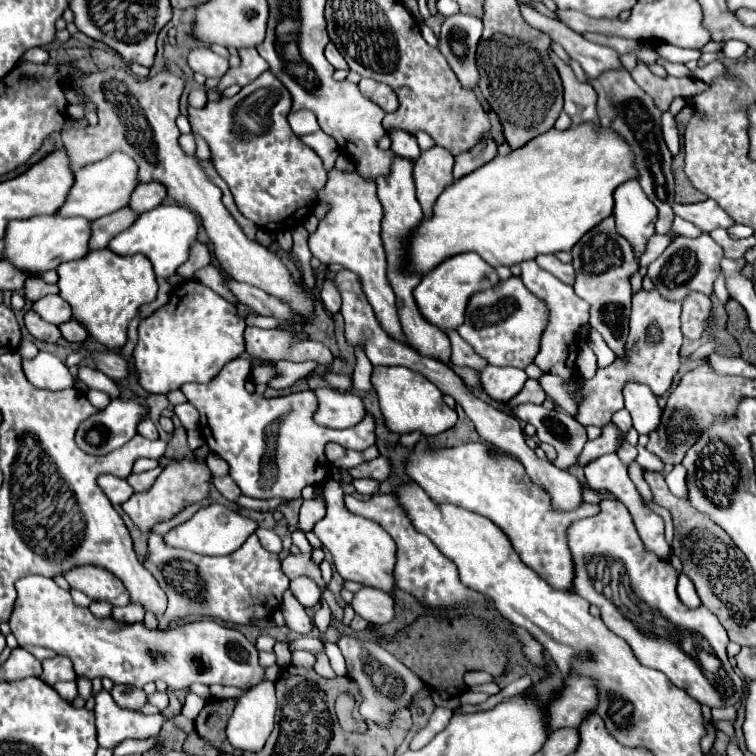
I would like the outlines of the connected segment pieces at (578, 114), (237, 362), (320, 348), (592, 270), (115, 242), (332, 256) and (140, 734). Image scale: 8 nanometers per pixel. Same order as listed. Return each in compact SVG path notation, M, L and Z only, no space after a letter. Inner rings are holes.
M548 51L552 63L556 65L562 85L564 85L564 111L570 115L572 123L594 121L598 123L596 113L596 91L590 83L578 81L568 63L564 63L554 51Z
M238 357L230 361L208 385L182 385L182 393L188 403L192 403L200 413L200 431L206 445L228 463L230 477L236 481L242 495L254 499L298 499L306 485L320 483L324 477L328 479L330 465L324 455L324 445L328 441L356 451L364 451L374 445L376 423L372 413L366 413L364 421L352 429L324 429L312 419L312 413L316 411L316 397L312 391L274 399L248 393L244 387L244 376L248 378L251 371L252 361L248 357Z
M248 327L246 333L246 351L260 361L318 361L322 365L332 363L332 353L326 345L316 341L300 341L292 331L282 329L258 329Z
M614 217L604 219L600 225L590 229L574 247L572 247L572 267L576 269L574 291L590 303L590 325L604 337L608 347L624 357L624 343L628 337L628 317L630 317L630 275L638 269L632 245L616 233Z
M158 205L156 209L142 213L136 223L132 227L128 227L126 231L122 231L120 235L116 235L110 243L108 249L112 249L118 255L134 255L134 253L144 253L152 265L154 265L154 273L156 277L172 277L176 273L176 267L182 265L188 255L190 255L190 247L198 241L198 217L182 205Z
M338 169L328 171L328 183L320 191L324 199L332 205L330 213L318 223L318 229L310 235L310 251L320 263L332 265L340 263L346 269L354 271L362 279L364 293L374 309L376 319L380 319L382 329L392 335L392 339L398 339L402 345L408 345L396 311L396 297L392 291L390 281L386 279L386 253L380 237L380 221L384 215L384 209L376 195L376 183L366 181L356 171L344 173Z
M108 691L96 693L96 729L98 743L104 749L114 749L126 739L148 739L162 729L164 715L144 715L114 705Z

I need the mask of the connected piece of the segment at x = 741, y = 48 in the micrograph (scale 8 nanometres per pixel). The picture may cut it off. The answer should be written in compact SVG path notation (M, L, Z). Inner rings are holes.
M732 39L732 41L726 41L722 53L724 53L726 61L738 61L740 57L746 55L746 49L748 49L748 45L744 41L734 41Z

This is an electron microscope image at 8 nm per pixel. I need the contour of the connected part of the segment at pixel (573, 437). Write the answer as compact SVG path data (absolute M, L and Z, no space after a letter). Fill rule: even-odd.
M500 403L500 405L512 415L516 415L518 419L532 423L536 427L538 439L550 443L558 451L558 457L554 461L558 469L566 471L568 467L576 465L576 459L584 449L588 437L586 437L586 427L578 423L572 415L532 403L524 403L518 407L510 407L508 403Z

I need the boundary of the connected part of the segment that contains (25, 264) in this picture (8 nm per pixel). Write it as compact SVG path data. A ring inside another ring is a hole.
M40 215L24 221L10 221L4 237L6 241L4 259L12 261L16 267L30 273L56 269L64 261L72 261L88 255L90 253L88 237L90 237L90 221L84 221L80 217Z

